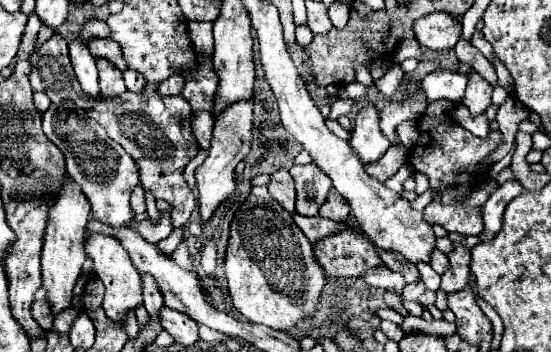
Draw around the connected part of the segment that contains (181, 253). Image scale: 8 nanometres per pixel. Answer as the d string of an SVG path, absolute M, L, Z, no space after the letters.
M181 241L181 245L173 251L173 255L171 255L171 259L181 267L181 269L185 269L185 271L189 271L189 273L193 273L199 281L201 281L201 277L199 277L199 273L197 273L197 269L193 267L193 263L191 263L191 255L189 255L189 247L187 247L184 241Z

